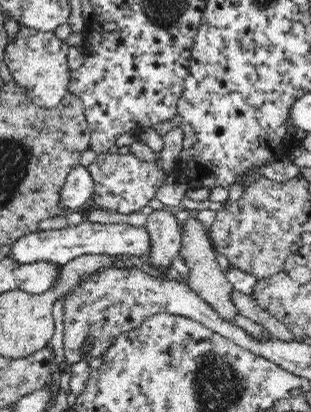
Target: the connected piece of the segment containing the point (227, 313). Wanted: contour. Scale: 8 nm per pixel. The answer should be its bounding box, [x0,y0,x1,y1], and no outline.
[181,215,237,322]

